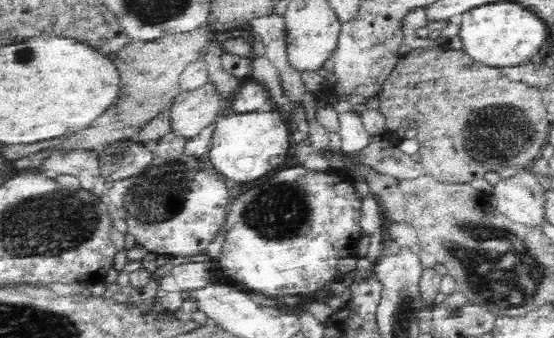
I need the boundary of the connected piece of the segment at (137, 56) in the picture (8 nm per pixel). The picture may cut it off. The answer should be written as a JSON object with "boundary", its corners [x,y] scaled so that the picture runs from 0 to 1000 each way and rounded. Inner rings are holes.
{"boundary":[[[359,80],[350,92],[327,104],[294,107],[292,115],[283,115],[276,124],[233,121],[233,130],[227,130],[215,154],[209,154],[211,172],[202,178],[211,198],[211,210],[215,210],[213,287],[193,320],[193,331],[168,361],[164,379],[128,396],[121,414],[110,414],[103,438],[110,450],[134,444],[177,447],[204,420],[247,411],[247,396],[258,385],[258,376],[265,373],[265,364],[276,355],[327,272],[323,254],[325,219],[338,189],[361,169],[361,157],[374,130],[374,112],[375,92],[368,80]]]}

